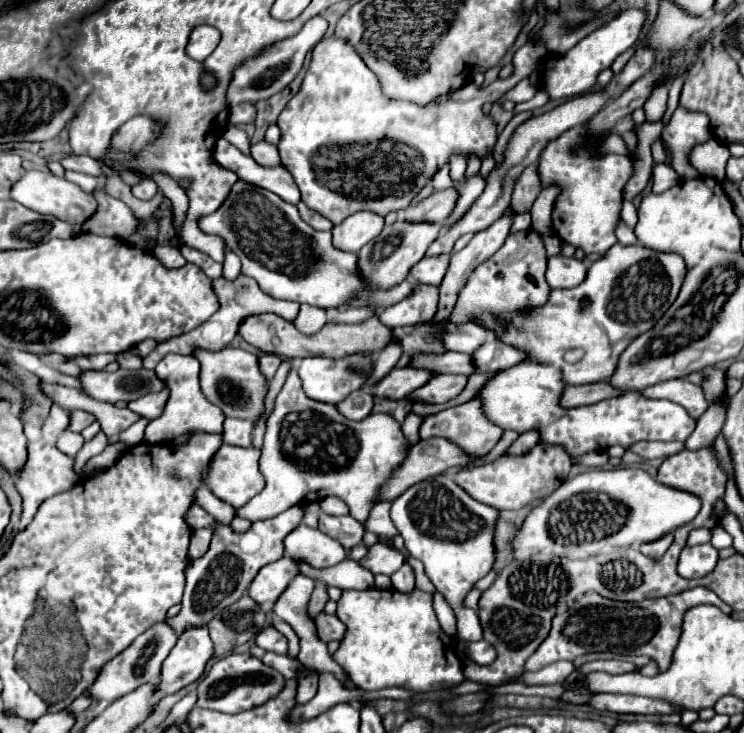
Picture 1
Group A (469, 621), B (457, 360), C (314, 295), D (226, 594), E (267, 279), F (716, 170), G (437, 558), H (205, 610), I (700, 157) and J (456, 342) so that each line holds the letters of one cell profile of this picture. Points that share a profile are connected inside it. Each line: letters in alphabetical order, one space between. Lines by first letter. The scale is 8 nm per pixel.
A G
B
C E
D H
F I
J

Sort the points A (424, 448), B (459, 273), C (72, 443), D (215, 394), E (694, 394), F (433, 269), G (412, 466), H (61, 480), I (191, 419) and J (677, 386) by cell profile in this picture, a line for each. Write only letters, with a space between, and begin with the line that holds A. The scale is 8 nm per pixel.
A G
B
C
D
E J
F
H
I

